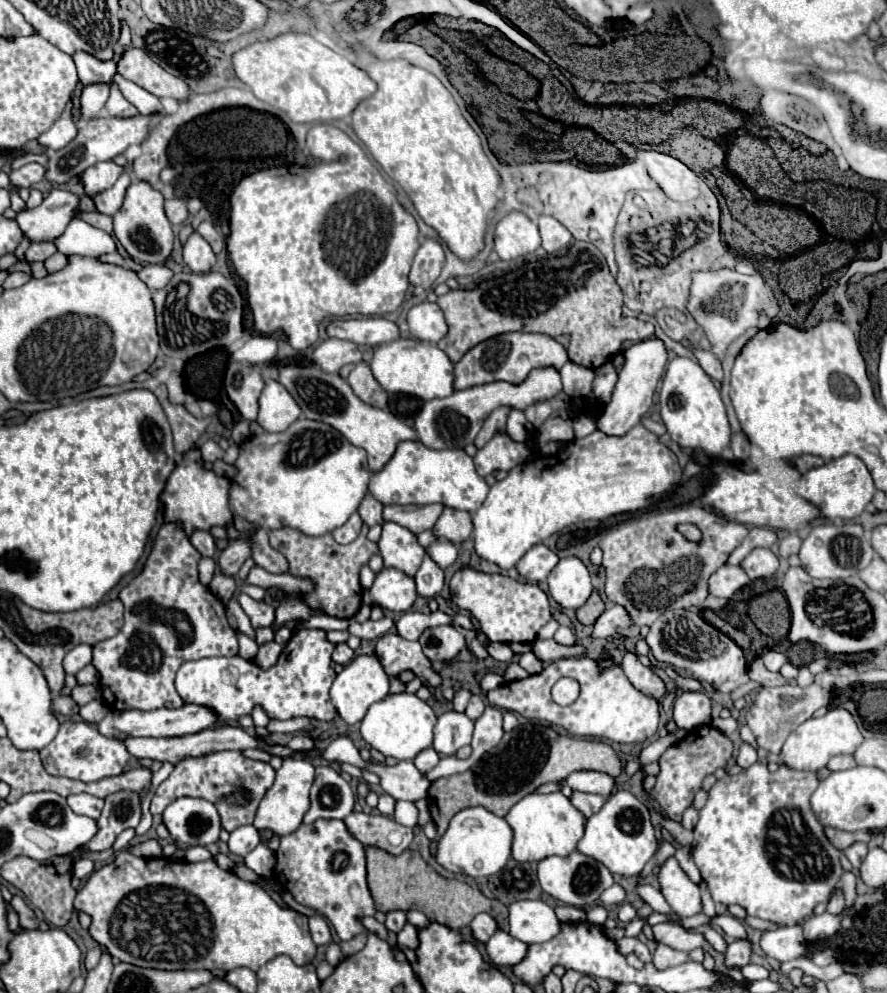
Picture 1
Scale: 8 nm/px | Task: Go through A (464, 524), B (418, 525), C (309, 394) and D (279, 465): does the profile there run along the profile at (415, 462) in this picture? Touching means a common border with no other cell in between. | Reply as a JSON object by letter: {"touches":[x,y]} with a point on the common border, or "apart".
{"A":{"touches":[457,509]},"B":{"touches":[416,504]},"C":{"touches":[394,453]},"D":{"touches":[369,482]}}

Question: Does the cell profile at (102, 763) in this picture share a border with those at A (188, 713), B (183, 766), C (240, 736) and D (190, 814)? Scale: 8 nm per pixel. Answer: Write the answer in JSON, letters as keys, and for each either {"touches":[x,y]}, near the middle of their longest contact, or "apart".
{"A":{"touches":[107,736]},"B":"apart","C":{"touches":[128,750]},"D":"apart"}

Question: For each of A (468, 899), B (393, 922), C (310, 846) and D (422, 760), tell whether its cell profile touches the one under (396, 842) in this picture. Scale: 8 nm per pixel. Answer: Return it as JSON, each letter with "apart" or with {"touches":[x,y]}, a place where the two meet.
{"A":{"touches":[386,850]},"B":"apart","C":{"touches":[352,834]},"D":"apart"}

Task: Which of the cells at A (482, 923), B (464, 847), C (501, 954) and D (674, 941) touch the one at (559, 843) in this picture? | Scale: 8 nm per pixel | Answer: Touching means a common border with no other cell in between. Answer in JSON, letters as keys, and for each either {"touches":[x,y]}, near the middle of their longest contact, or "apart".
{"A":"apart","B":{"touches":[512,835]},"C":"apart","D":"apart"}

